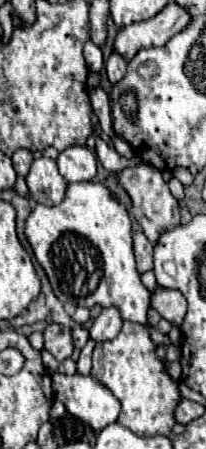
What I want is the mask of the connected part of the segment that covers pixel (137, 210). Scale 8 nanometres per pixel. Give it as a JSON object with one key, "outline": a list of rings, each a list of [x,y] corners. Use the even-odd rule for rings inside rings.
{"outline":[[[137,164],[133,168],[121,170],[117,174],[117,180],[119,180],[119,186],[123,186],[123,190],[129,194],[131,206],[133,206],[131,212],[135,220],[141,224],[143,234],[149,238],[151,244],[157,244],[157,236],[161,236],[161,232],[167,232],[169,228],[175,228],[179,224],[179,204],[169,192],[169,186],[165,184],[159,170],[155,170],[149,164]]]}

